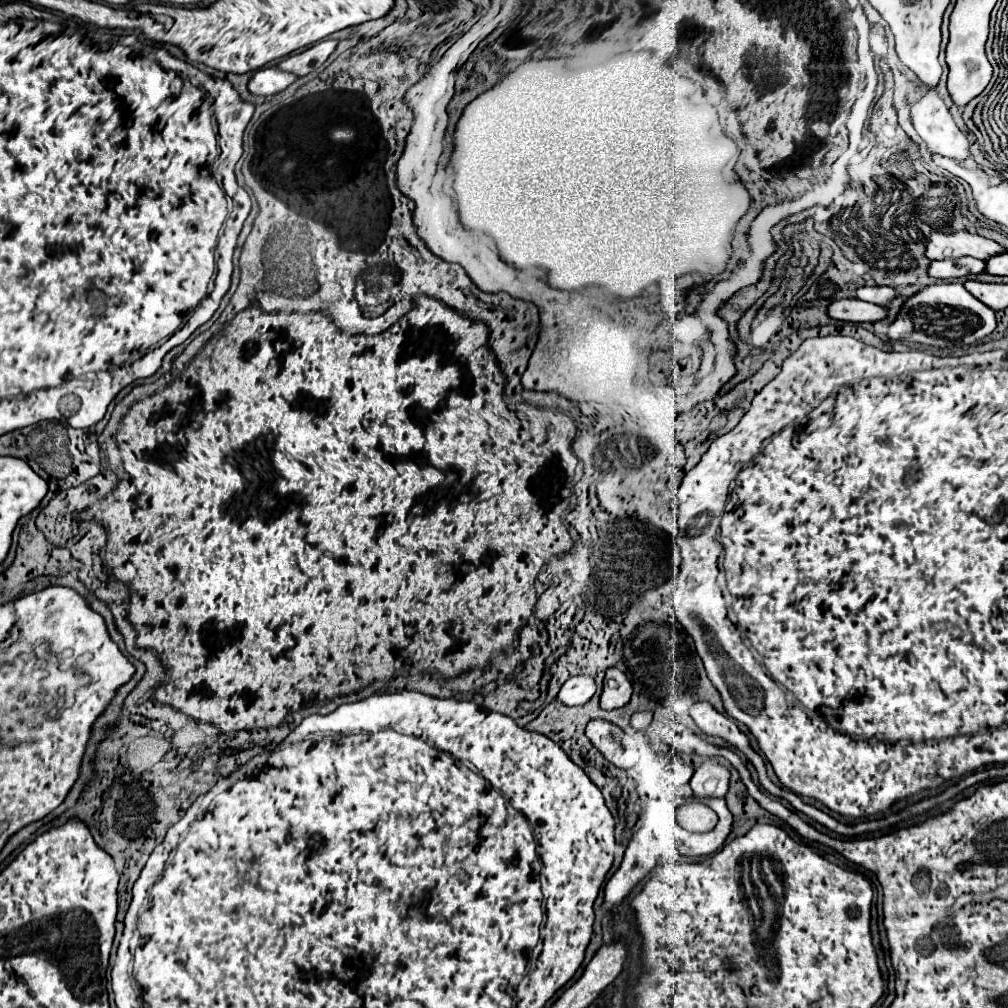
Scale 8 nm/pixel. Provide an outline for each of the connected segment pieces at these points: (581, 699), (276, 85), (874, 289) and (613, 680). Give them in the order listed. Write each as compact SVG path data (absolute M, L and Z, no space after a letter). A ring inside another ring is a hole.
M572 676L558 694L558 700L562 700L566 706L578 706L586 704L596 692L596 682L592 676Z
M262 68L254 74L248 88L252 94L270 96L270 94L278 94L278 92L286 90L294 80L298 80L298 76L294 76L294 72L282 72L280 68Z
M864 286L864 288L858 288L858 292L856 292L856 298L864 300L864 302L880 304L880 306L890 304L896 296L898 296L898 292L894 292L894 288L890 288L890 286Z
M610 668L604 678L604 690L600 696L602 710L616 710L630 702L632 696L632 682L626 678L622 670Z

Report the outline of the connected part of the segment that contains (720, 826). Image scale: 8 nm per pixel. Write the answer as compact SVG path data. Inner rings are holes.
M702 798L700 802L710 806L718 814L718 824L714 826L712 832L704 832L704 834L686 832L680 826L676 826L678 828L678 840L682 842L680 844L682 856L700 858L700 856L714 854L724 844L724 840L726 840L726 836L730 834L730 828L732 828L732 812L728 810L724 798Z

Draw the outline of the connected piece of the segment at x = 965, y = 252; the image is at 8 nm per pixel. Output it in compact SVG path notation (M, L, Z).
M934 232L926 246L926 256L930 260L944 260L944 258L960 258L960 256L972 256L978 260L988 260L990 256L1002 254L1006 248L996 244L994 240L982 238L972 232L954 232L954 234L942 234Z

